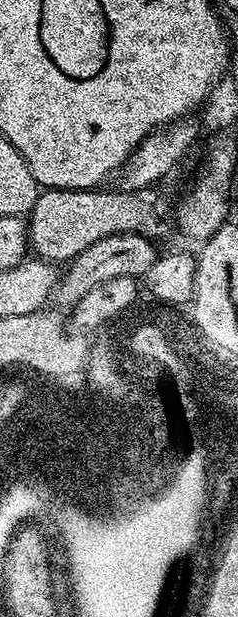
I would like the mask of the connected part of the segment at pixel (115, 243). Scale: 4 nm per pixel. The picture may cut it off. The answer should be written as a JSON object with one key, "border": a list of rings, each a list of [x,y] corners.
{"border":[[[120,232],[111,234],[107,238],[99,238],[99,242],[91,242],[87,250],[83,250],[78,256],[68,261],[69,268],[60,273],[57,282],[55,300],[66,306],[77,304],[87,294],[91,286],[99,282],[108,282],[111,278],[143,278],[151,266],[155,266],[159,249],[148,236],[140,236],[134,232]]]}

